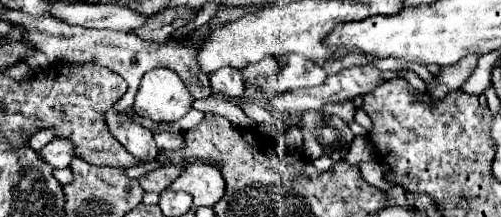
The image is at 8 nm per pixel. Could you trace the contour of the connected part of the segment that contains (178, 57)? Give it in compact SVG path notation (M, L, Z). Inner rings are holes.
M42 19L34 25L24 25L24 27L28 29L28 35L24 37L24 41L32 43L34 49L42 51L50 59L50 63L86 63L86 61L90 61L90 63L104 65L104 67L116 71L118 75L122 75L128 83L128 89L114 104L114 108L118 111L132 107L142 75L154 67L172 67L172 71L176 71L180 75L180 79L186 83L186 87L194 99L206 99L212 95L210 79L200 69L200 63L198 63L198 49L206 41L206 35L200 35L196 31L188 33L182 39L170 37L164 43L156 43L156 41L144 41L134 33L108 31L108 29L86 29L86 27L78 27L78 25L68 25L60 19Z

